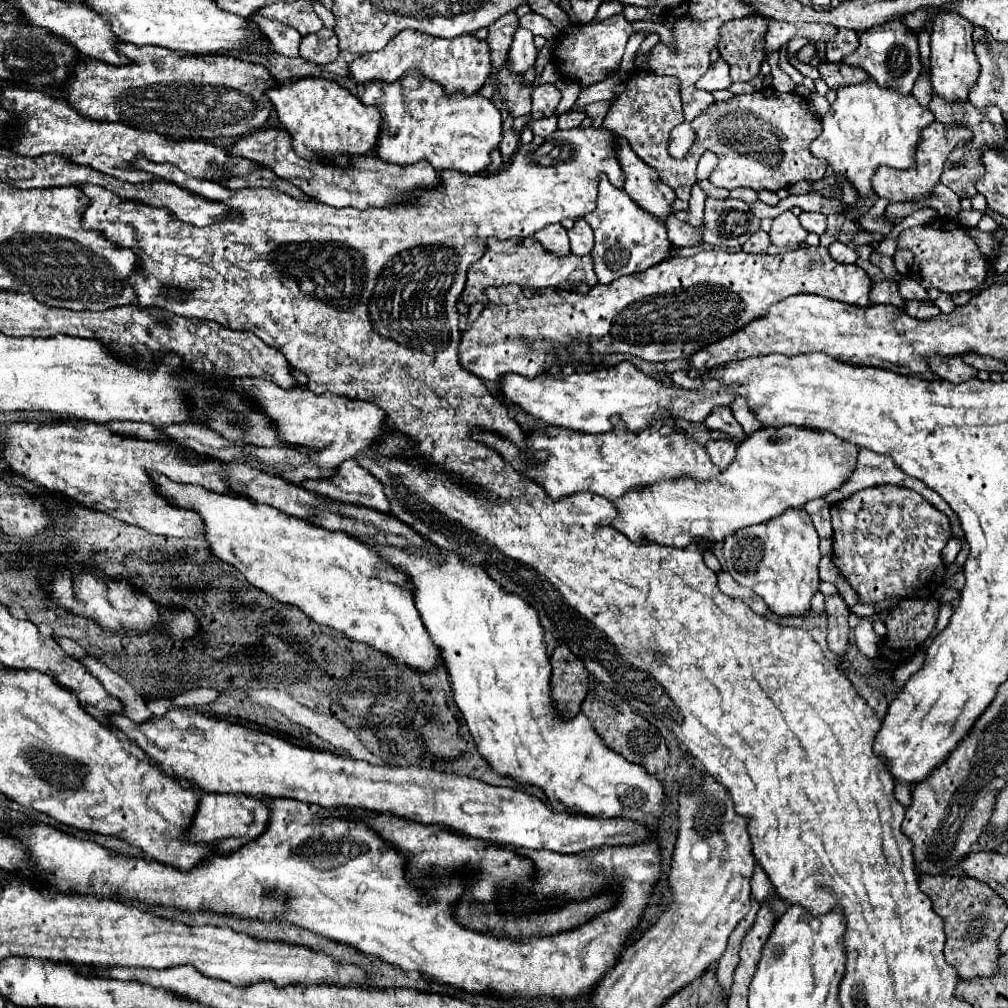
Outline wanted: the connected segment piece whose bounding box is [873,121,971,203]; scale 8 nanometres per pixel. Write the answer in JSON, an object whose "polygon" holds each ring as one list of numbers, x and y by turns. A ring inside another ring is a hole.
{"polygon":[[931,123,929,127,925,127,921,131,921,139,917,143,917,151,915,151,915,167,907,169,907,171,897,171,897,169,889,169,889,167,881,167,877,169,877,173,873,175,873,191,879,197,889,199,891,203,895,201,913,201,913,199,923,199,929,197,933,187,939,183,939,177,943,173,943,165,947,161,947,155,955,149,955,145,959,141,967,141,971,137,971,129,965,123]]}

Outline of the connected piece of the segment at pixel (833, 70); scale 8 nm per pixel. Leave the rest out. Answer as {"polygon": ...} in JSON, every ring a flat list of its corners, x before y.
{"polygon":[[831,61,821,63,819,73,821,73,821,79,833,91,837,91,839,87,845,87,851,83,861,83,861,81,869,79,869,75,863,69,857,69,857,67,845,65,845,63,831,63]]}

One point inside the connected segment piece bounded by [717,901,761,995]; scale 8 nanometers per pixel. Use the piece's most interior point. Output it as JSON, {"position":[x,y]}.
{"position":[727,963]}

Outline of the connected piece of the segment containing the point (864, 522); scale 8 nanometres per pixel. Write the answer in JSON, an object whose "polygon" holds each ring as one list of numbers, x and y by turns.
{"polygon":[[897,485,869,487,831,505,831,519,833,563,855,589,855,593,861,597,861,603,877,605,887,597,929,599,943,585,945,565,941,561,941,549,951,537,951,525,949,519,941,511,937,511,929,501,925,501,919,493]]}

